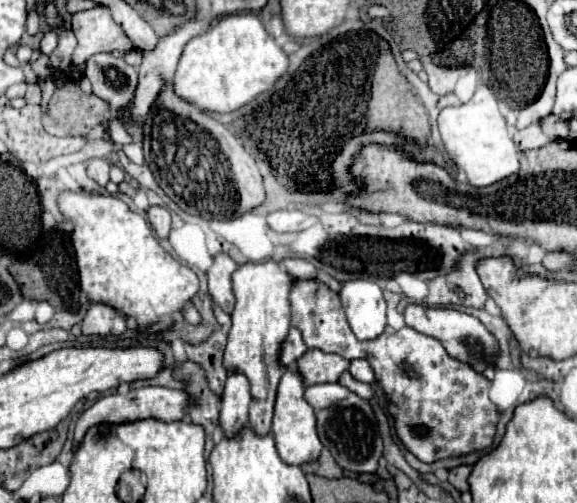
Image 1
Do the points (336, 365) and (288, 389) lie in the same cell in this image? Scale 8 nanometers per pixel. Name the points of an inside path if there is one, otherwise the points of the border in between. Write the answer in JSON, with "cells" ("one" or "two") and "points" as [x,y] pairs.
{"cells":"two","points":[[295,366],[297,367],[297,370],[299,370],[299,372],[303,375],[303,382],[306,384],[306,387]]}

